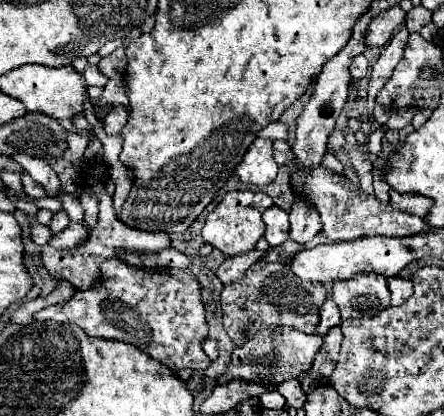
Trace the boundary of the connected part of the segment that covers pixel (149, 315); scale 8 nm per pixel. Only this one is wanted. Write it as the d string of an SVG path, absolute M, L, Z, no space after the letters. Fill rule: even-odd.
M118 259L106 261L100 269L98 281L92 285L92 289L76 289L70 301L46 307L38 313L34 313L40 321L58 321L58 323L74 323L80 329L84 329L90 337L104 337L104 339L116 339L130 345L136 345L140 351L148 353L152 359L164 363L172 371L180 371L184 367L190 367L194 371L204 371L210 365L208 355L204 353L202 345L208 337L208 323L206 323L206 309L202 303L202 285L198 283L196 275L190 269L146 269L146 267L134 267L126 265Z

